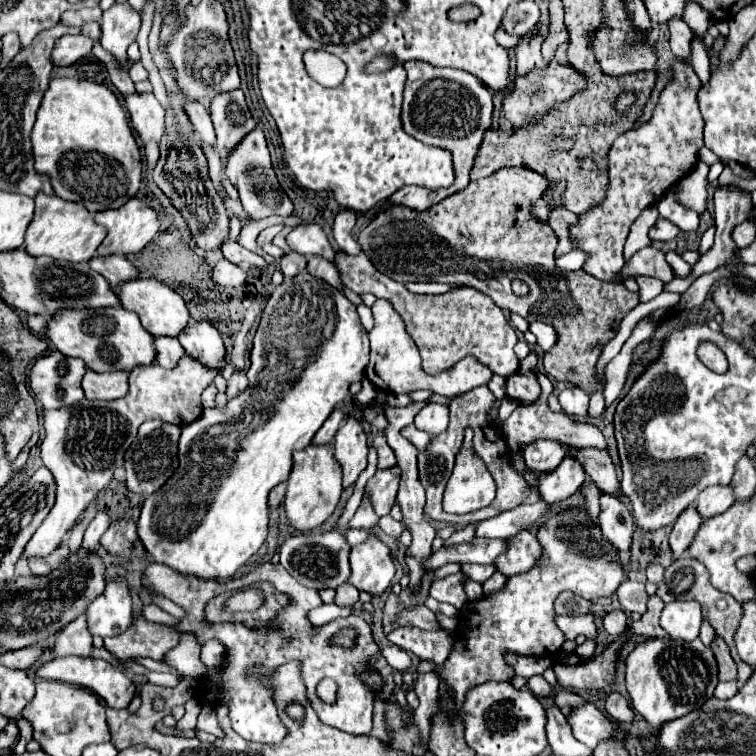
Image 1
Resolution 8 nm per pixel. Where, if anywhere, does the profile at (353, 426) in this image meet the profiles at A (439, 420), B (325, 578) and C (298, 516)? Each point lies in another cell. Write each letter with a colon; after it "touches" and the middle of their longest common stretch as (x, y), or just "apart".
A: apart
B: touches (365, 466)
C: touches (339, 463)

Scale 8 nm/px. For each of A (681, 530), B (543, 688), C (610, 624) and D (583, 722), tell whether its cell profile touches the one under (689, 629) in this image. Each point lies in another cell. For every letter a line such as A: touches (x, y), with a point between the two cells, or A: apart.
A: apart
B: apart
C: apart
D: apart

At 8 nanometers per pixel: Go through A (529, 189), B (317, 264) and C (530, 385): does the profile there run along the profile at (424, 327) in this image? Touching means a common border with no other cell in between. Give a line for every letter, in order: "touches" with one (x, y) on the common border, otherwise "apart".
A: touches (381, 271)
B: touches (340, 273)
C: touches (515, 370)

